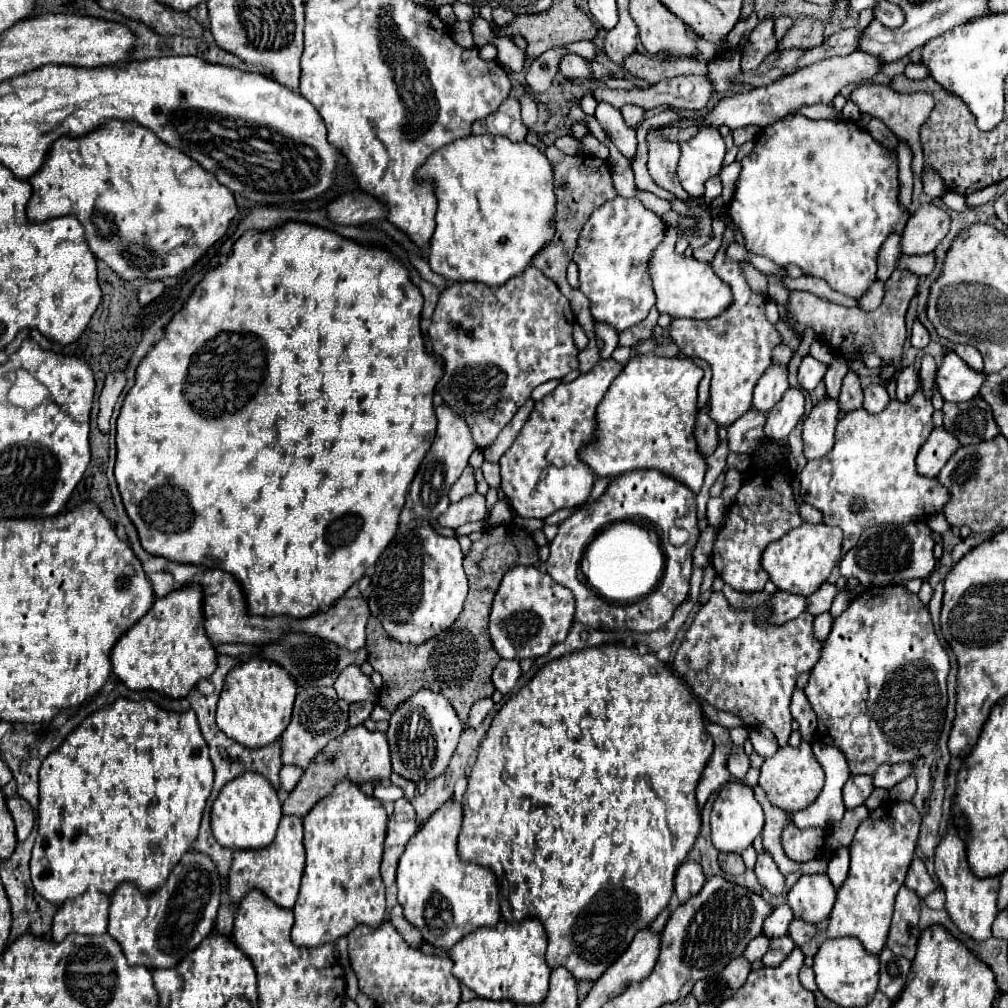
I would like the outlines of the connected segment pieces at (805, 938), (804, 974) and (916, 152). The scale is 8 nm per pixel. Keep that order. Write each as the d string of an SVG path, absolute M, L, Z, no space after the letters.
M793 920L789 924L789 938L801 948L803 944L807 944L815 934L815 924L805 924L803 920Z
M803 966L801 968L801 974L799 974L799 980L801 980L801 984L805 986L805 988L809 988L809 990L817 990L817 984L815 984L815 974L813 974L813 970L811 968L807 968L807 966Z
M871 84L869 88L855 88L851 92L851 100L859 106L861 112L871 114L873 118L881 118L899 140L909 142L909 146L913 150L913 172L921 174L923 150L921 150L921 140L919 140L919 128L929 118L929 112L933 110L933 98L929 94L915 94L915 96L913 94L899 94L891 86Z

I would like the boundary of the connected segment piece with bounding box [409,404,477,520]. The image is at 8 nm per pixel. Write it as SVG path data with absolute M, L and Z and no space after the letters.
M445 404L435 408L437 414L437 432L435 432L435 440L431 444L431 450L427 452L425 460L419 466L419 472L415 474L415 480L411 482L409 488L409 498L413 502L413 512L419 518L439 518L447 508L449 508L449 490L451 486L459 480L461 472L467 466L467 460L471 456L471 452L477 448L473 444L473 438L469 436L469 428L465 424L465 420L461 420L453 410L445 408Z

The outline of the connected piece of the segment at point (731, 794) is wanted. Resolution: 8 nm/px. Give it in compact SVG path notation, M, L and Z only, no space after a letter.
M727 782L711 810L711 840L719 852L735 852L741 854L753 840L761 834L763 828L763 808L755 800L753 790L743 782Z

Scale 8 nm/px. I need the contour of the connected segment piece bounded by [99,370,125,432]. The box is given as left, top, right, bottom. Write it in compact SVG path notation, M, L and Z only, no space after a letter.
M123 370L111 372L111 374L107 376L107 380L105 380L105 386L103 386L101 398L99 398L99 402L101 402L99 428L101 428L103 432L109 430L109 418L111 418L113 406L115 406L115 402L117 402L117 398L119 398L123 386L125 386L125 372L123 372Z

